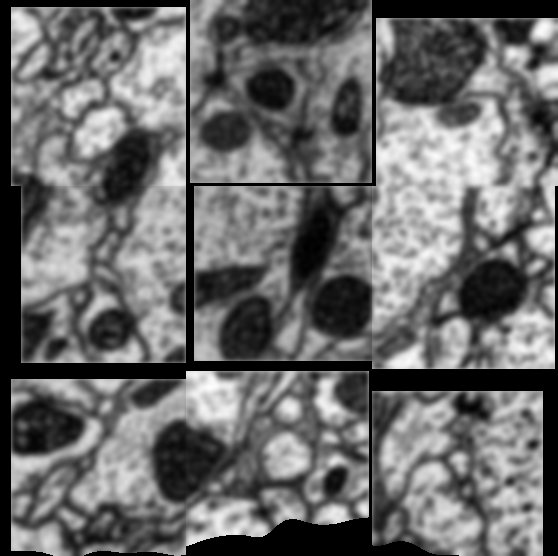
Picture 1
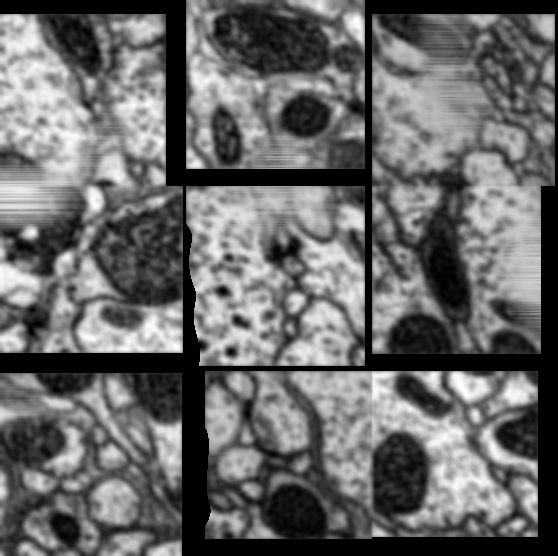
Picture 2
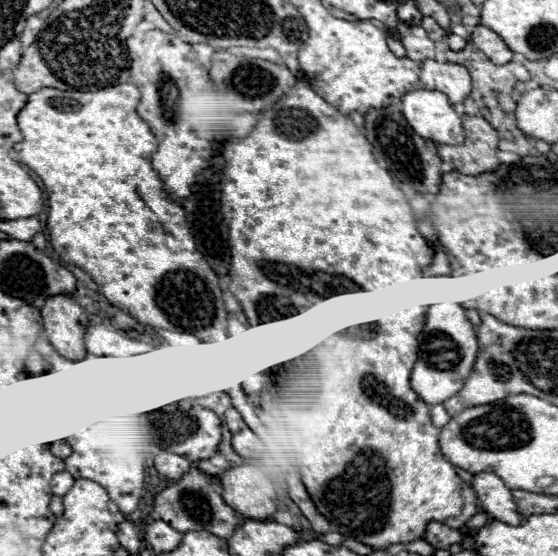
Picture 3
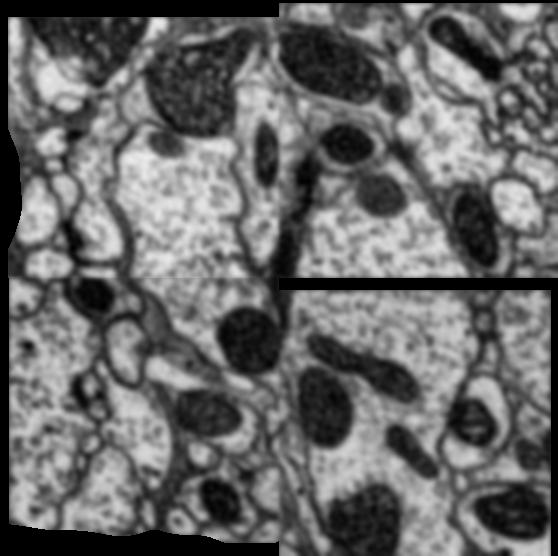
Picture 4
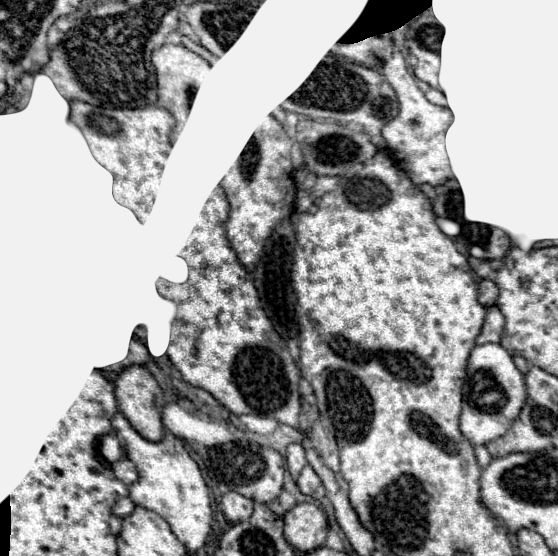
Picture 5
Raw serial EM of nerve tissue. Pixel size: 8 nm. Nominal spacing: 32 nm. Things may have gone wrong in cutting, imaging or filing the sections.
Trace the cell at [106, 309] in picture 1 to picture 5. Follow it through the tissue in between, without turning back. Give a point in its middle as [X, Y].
[493, 393]

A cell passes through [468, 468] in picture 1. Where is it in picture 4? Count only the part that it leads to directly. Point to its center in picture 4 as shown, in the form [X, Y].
[93, 443]

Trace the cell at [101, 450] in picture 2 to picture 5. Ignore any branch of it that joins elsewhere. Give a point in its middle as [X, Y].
[308, 482]

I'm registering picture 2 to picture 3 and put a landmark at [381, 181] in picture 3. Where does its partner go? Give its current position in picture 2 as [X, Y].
[54, 61]

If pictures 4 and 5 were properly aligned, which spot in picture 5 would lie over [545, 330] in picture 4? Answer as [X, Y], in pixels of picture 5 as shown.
[548, 296]

